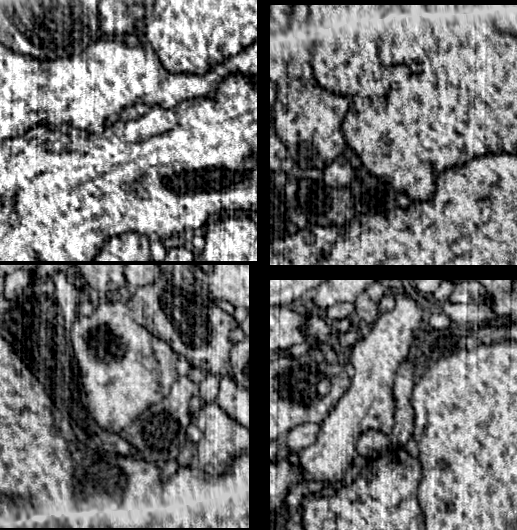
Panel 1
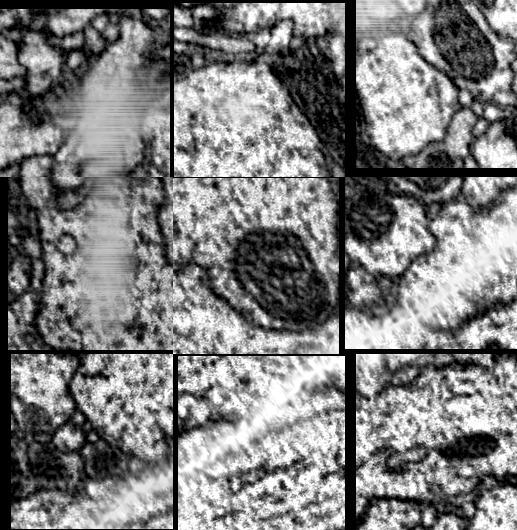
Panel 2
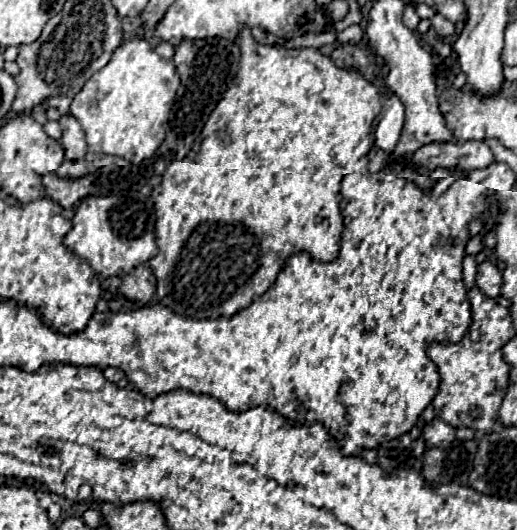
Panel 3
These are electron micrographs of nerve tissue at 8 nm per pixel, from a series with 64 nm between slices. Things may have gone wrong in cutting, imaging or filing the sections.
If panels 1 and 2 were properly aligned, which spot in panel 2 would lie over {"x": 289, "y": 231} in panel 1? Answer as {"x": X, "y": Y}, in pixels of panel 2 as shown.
{"x": 16, "y": 495}

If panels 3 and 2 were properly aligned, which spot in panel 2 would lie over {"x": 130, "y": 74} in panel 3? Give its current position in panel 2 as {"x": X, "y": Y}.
{"x": 402, "y": 69}

